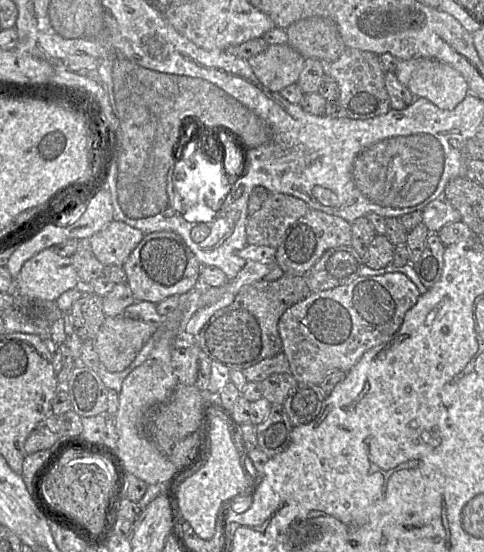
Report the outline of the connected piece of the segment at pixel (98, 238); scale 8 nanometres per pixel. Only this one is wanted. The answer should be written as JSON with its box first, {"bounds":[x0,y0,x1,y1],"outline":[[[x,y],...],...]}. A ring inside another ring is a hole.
{"bounds":[91,220,144,265],"outline":[[[113,220],[91,236],[94,256],[104,265],[123,265],[144,234],[128,224]]]}

